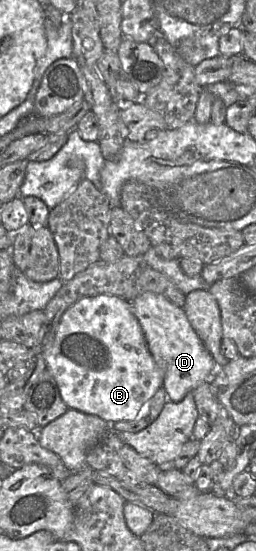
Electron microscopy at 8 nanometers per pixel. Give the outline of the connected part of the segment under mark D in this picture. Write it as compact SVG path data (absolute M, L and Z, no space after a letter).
M149 291L132 300L130 307L142 328L148 349L162 373L162 388L166 392L167 401L180 402L203 382L211 385L218 367L191 327L182 308L163 295Z

